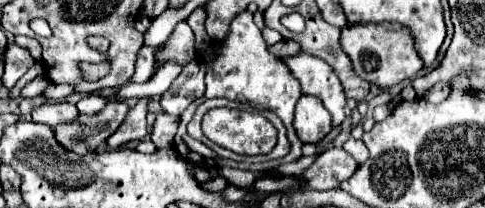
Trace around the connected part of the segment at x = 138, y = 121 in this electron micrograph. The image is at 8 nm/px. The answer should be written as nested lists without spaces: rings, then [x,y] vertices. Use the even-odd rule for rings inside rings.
[[[141,97],[137,101],[137,105],[133,109],[129,109],[129,113],[127,113],[125,121],[121,123],[121,127],[117,129],[117,133],[113,133],[111,139],[107,139],[107,145],[111,149],[117,149],[129,141],[141,141],[147,135],[147,125],[145,125],[147,105],[149,105],[149,97]]]

